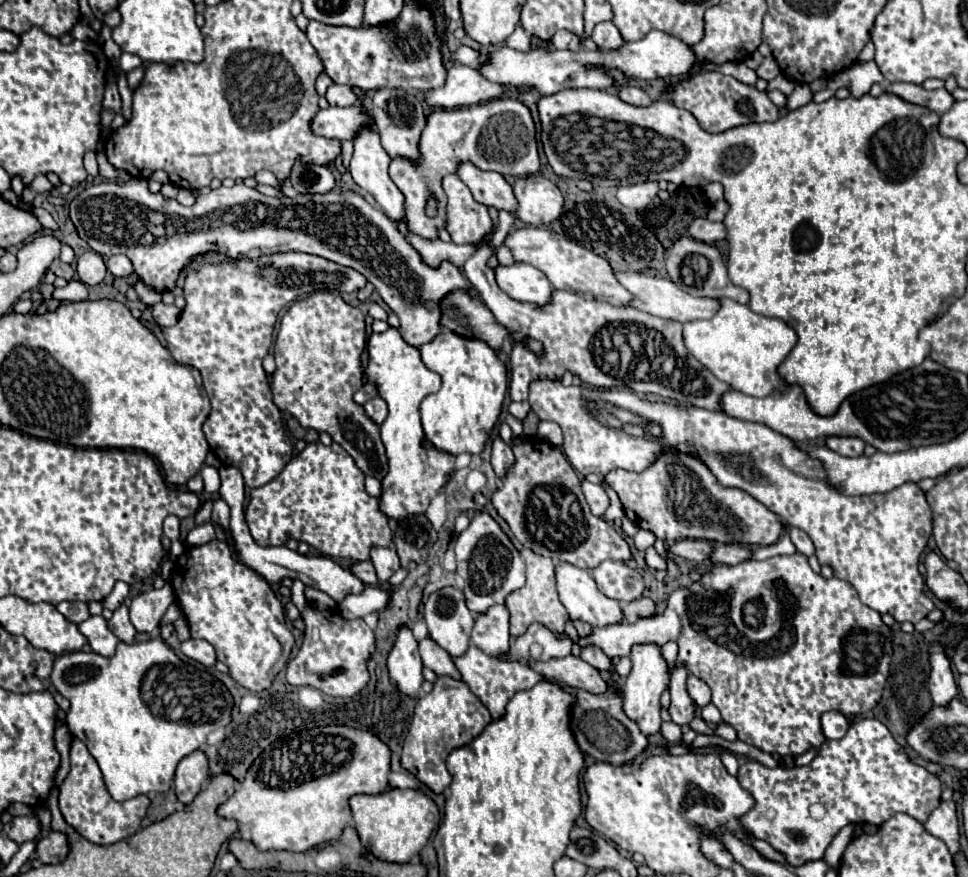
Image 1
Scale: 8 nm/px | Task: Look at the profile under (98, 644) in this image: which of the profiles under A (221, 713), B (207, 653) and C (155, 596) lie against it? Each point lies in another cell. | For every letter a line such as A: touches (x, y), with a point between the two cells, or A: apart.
A: touches (102, 654)
B: apart
C: apart

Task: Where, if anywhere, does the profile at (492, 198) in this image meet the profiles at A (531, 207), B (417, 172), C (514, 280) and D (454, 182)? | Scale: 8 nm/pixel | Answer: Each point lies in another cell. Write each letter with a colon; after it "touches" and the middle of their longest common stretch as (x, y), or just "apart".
A: touches (515, 198)
B: touches (481, 169)
C: apart
D: touches (470, 191)

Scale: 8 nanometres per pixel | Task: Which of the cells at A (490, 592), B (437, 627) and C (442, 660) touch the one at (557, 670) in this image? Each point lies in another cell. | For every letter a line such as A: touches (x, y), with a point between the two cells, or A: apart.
A: apart
B: apart
C: apart

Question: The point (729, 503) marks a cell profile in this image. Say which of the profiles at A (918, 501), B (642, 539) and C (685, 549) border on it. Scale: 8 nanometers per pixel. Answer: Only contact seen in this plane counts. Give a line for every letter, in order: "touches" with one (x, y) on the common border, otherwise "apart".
A: touches (725, 486)
B: touches (649, 530)
C: touches (692, 539)

